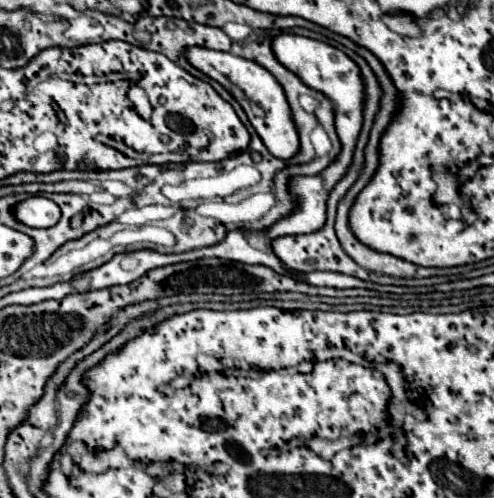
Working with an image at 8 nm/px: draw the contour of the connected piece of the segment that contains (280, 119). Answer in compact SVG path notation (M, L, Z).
M202 46L184 48L184 56L196 70L200 70L208 78L220 82L236 98L236 102L248 114L250 124L254 126L254 130L258 132L258 136L262 138L264 146L268 148L268 152L272 156L288 160L298 152L298 148L300 148L298 132L296 132L292 116L290 116L290 106L286 102L282 86L274 80L274 76L268 70L264 70L260 64L256 64L252 60L234 56L230 52L208 50Z

